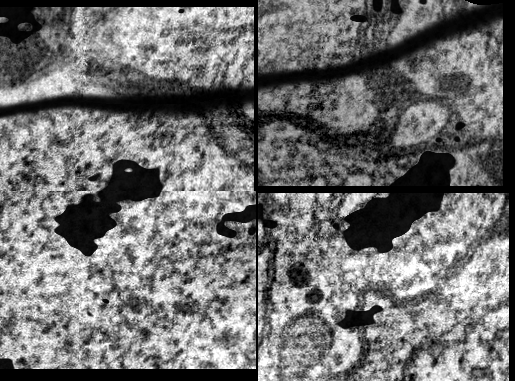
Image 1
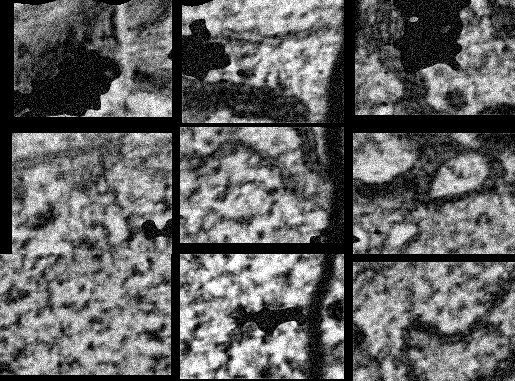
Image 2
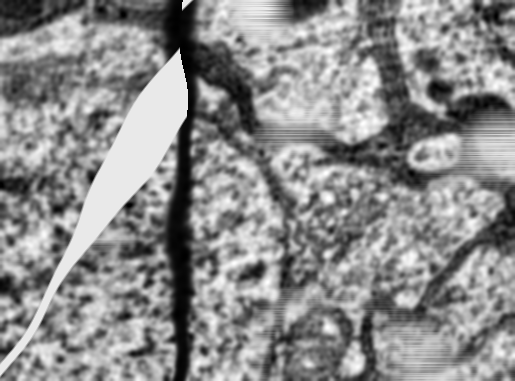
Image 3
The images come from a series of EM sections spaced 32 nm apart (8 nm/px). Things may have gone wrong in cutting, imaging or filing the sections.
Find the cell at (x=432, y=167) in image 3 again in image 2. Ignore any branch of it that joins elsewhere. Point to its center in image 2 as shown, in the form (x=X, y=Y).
(x=457, y=177)

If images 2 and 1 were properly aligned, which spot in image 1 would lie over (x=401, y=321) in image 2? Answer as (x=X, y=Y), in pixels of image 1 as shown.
(x=357, y=283)

